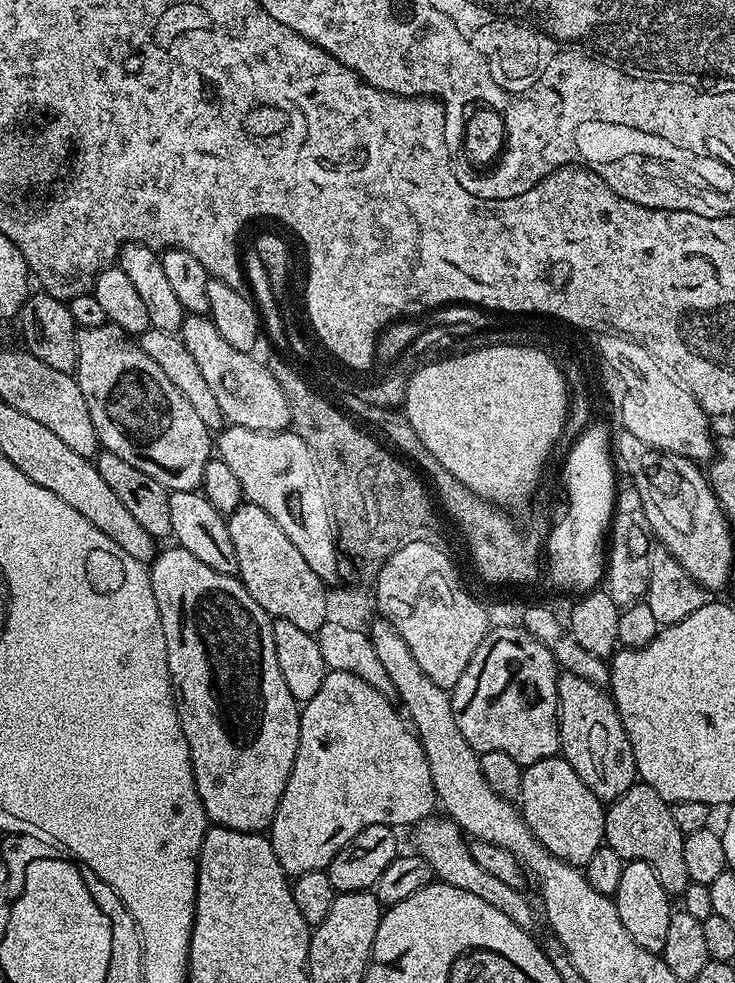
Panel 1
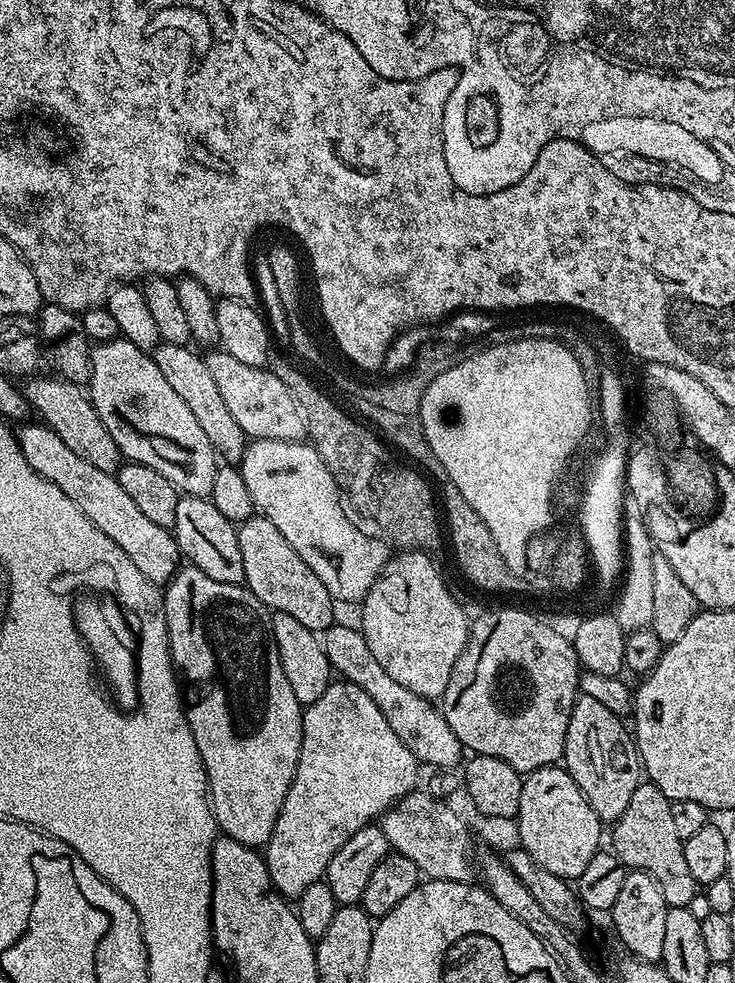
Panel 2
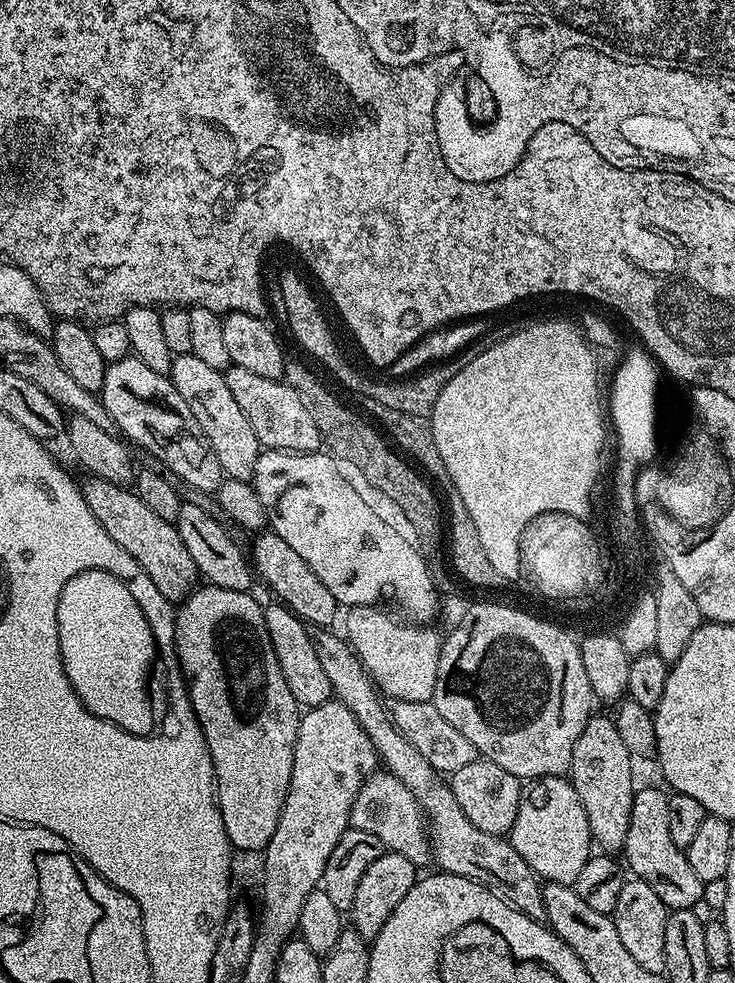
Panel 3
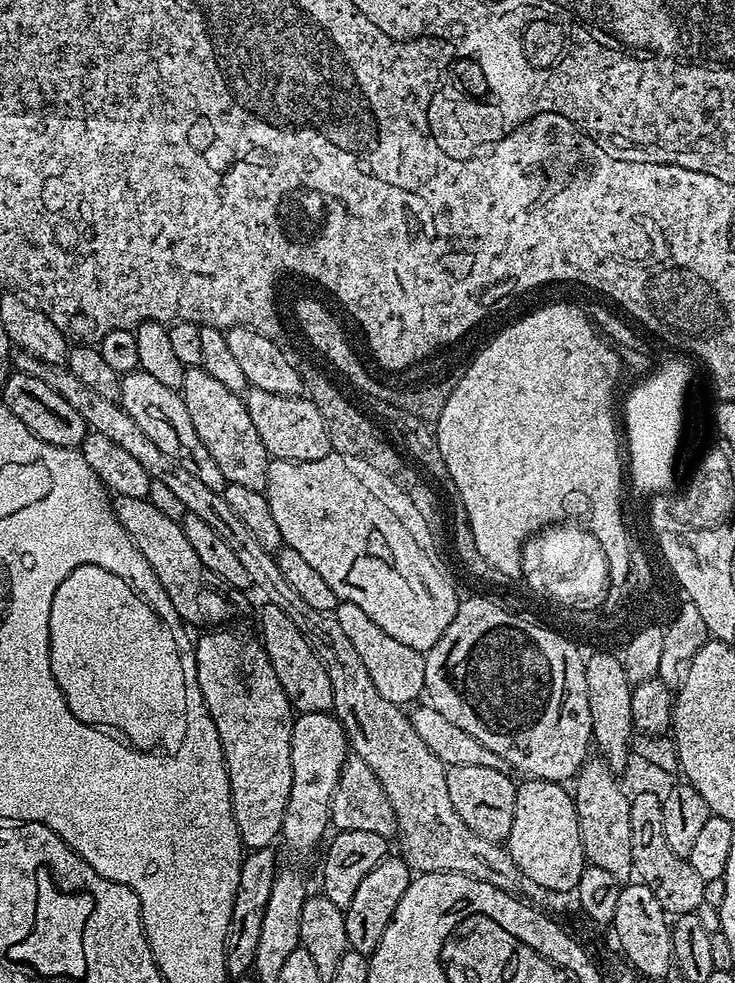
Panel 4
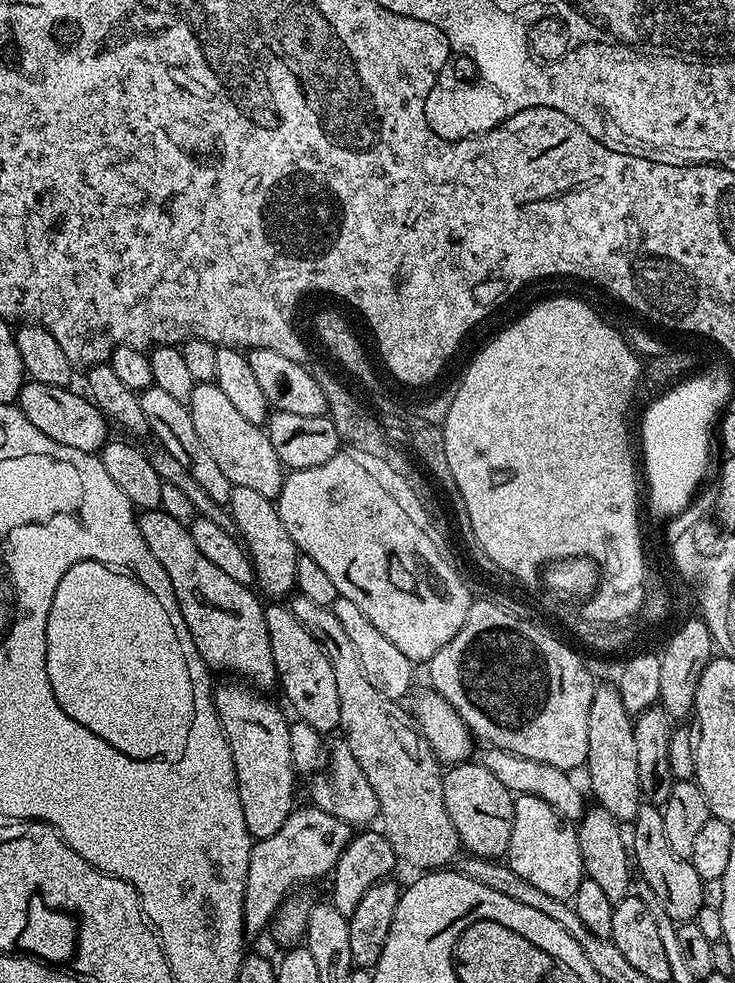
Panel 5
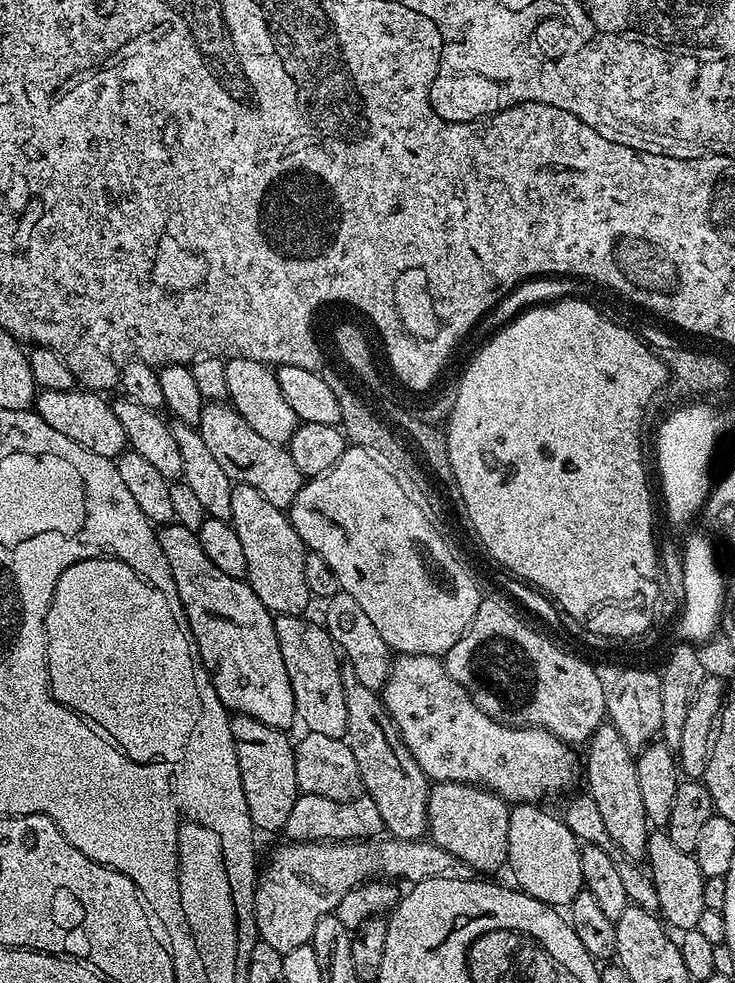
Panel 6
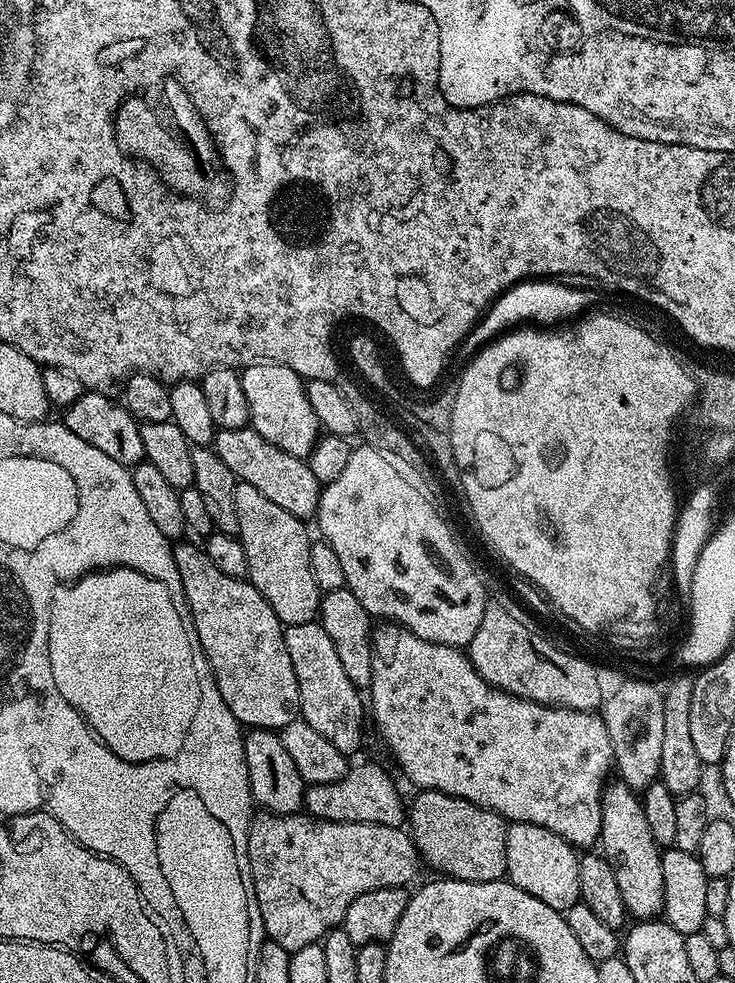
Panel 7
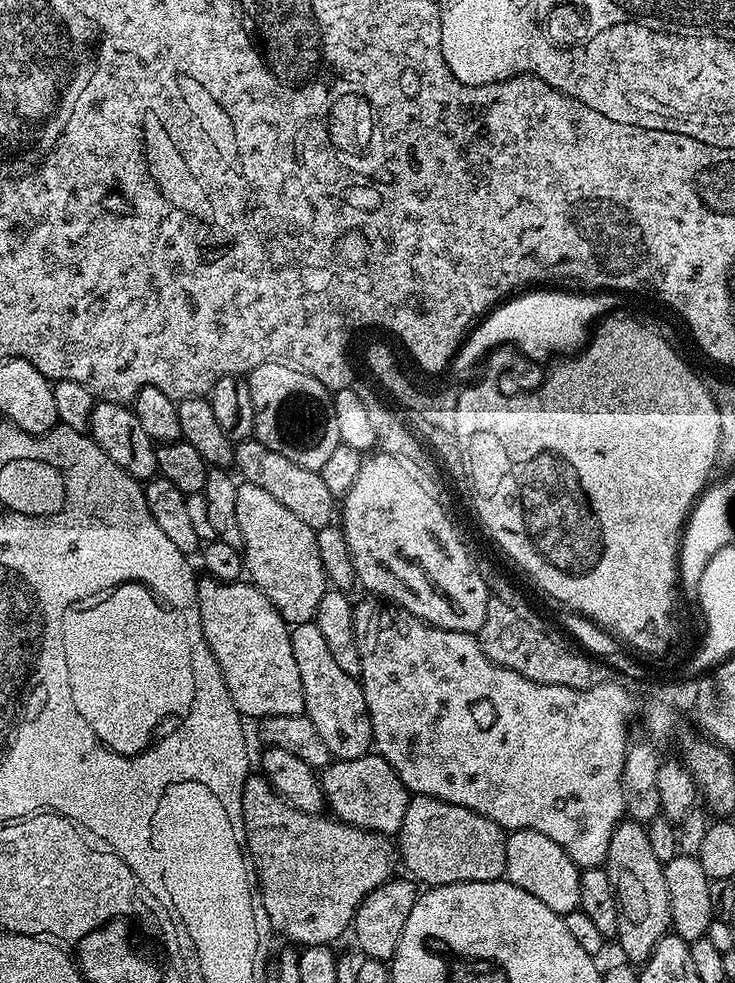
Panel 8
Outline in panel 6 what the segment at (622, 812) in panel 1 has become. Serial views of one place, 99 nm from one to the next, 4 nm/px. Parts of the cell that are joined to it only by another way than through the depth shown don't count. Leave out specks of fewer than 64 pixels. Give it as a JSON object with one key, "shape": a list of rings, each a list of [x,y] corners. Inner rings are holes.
{"shape":[[[652,830],[648,833],[648,850],[646,853],[647,871],[651,875],[654,890],[658,896],[658,912],[663,923],[669,929],[687,930],[697,927],[704,907],[704,882],[702,870],[698,870],[698,862],[693,853],[678,850],[674,842],[670,842],[667,831]]]}

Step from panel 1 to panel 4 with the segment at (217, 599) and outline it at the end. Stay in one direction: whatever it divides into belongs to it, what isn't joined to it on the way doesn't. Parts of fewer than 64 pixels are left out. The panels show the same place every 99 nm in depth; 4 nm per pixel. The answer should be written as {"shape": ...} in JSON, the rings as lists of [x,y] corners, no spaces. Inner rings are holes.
{"shape":[[[216,626],[213,627],[211,630],[205,632],[208,633],[206,633],[205,636],[201,638],[201,640],[197,639],[194,644],[196,650],[195,662],[196,662],[196,673],[198,674],[198,688],[202,692],[202,698],[205,699],[206,709],[210,712],[210,717],[213,718],[214,720],[216,730],[218,730],[218,734],[222,742],[224,761],[227,764],[227,774],[228,777],[230,778],[231,806],[232,809],[234,810],[235,824],[238,826],[239,834],[245,844],[245,847],[247,849],[250,849],[251,851],[256,851],[258,849],[269,847],[273,843],[272,840],[274,838],[277,839],[280,836],[282,822],[284,821],[285,818],[286,802],[289,801],[290,786],[293,785],[293,768],[290,766],[290,734],[293,732],[293,722],[295,720],[294,709],[290,701],[288,701],[287,694],[285,690],[283,690],[282,684],[278,680],[278,675],[275,673],[274,666],[271,665],[271,660],[268,657],[267,650],[264,648],[264,645],[262,645],[261,641],[258,639],[257,633],[255,631],[253,631],[253,633],[235,632],[235,630],[232,629],[232,626]]]}

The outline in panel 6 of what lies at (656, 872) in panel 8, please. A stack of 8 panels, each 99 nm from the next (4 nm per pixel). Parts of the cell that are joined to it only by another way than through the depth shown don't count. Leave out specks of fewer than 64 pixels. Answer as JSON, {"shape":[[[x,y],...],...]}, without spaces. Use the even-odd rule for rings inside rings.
{"shape":[[[607,722],[597,726],[587,748],[586,792],[598,804],[599,813],[602,814],[605,827],[603,835],[617,843],[634,861],[639,861],[648,850],[650,825],[646,810],[642,807],[642,793],[638,791],[636,756],[633,749],[626,746],[622,734],[615,726]]]}

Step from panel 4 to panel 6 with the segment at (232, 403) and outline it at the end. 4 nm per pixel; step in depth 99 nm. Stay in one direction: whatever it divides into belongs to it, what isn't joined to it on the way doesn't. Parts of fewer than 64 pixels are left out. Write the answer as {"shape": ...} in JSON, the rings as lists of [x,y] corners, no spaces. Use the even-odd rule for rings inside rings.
{"shape":[[[221,401],[205,403],[196,429],[233,483],[254,487],[274,506],[291,508],[306,477],[298,470],[285,445],[269,442],[262,434],[255,433],[235,408]]]}

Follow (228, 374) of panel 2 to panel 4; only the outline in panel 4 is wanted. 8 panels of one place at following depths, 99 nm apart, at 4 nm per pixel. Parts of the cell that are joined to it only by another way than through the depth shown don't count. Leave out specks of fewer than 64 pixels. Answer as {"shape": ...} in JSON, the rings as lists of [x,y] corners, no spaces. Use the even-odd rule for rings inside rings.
{"shape":[[[249,387],[247,391],[244,396],[245,408],[272,460],[314,462],[318,458],[333,455],[326,418],[322,418],[322,410],[318,410],[311,398],[303,395],[283,396],[254,387]]]}

